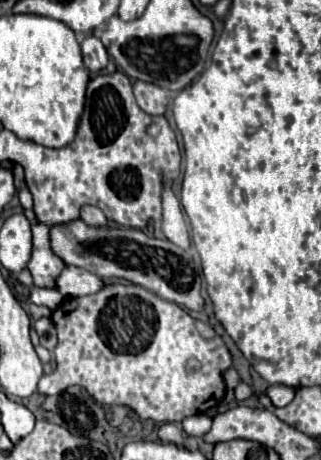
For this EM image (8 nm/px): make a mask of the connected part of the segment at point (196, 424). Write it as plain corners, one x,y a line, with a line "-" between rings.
193,415
193,417
185,417
181,421
181,427
187,435
205,435
211,427
211,419
207,415

